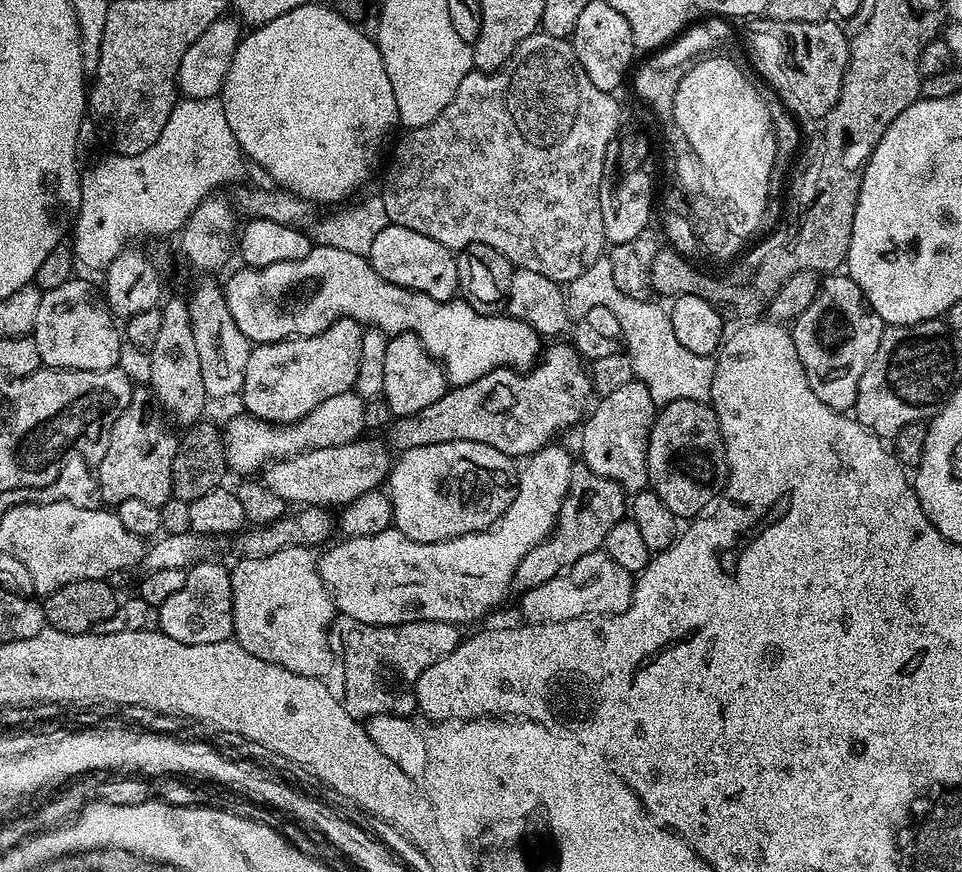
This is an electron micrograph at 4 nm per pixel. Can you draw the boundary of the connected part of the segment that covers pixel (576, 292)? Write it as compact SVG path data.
M605 254L566 286L564 305L571 323L581 323L595 306L605 306L613 311L618 318L622 340L626 342L625 349L631 358L633 377L650 390L650 396L658 406L672 401L709 401L716 369L715 359L693 354L682 346L682 342L675 337L671 313L650 301L648 298L630 298L622 293L614 280L610 258Z

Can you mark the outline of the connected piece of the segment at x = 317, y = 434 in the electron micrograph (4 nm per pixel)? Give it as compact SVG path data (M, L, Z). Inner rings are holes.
M355 391L334 394L334 398L326 398L310 414L306 414L293 424L268 424L256 416L239 414L228 425L223 425L224 457L228 459L228 467L234 473L256 474L273 460L285 460L287 456L302 454L310 450L322 450L330 446L352 444L361 439L364 428L364 408L366 401Z

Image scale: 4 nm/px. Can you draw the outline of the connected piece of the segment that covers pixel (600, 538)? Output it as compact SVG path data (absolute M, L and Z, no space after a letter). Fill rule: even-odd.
M582 462L573 463L568 496L560 507L556 526L542 543L534 546L526 558L522 558L522 562L518 562L515 587L523 590L542 586L542 582L550 582L550 578L574 566L578 558L586 558L586 554L601 551L606 534L610 534L610 529L618 526L618 522L625 519L625 516L626 493L618 486L618 482L610 482L610 478L594 474L594 470Z

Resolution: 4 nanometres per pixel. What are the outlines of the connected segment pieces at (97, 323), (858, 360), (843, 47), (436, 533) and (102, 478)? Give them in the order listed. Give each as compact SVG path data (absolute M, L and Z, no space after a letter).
M73 278L54 290L43 293L38 306L38 322L31 338L38 346L40 363L45 368L69 368L75 372L101 372L117 367L120 361L122 332L108 308L99 287Z
M832 274L821 283L818 294L806 310L796 317L790 331L798 362L806 370L810 390L836 412L855 409L858 382L878 350L886 325L868 305L864 291L847 274Z
M767 18L755 19L748 32L748 52L752 55L752 64L758 75L764 79L767 87L773 88L788 111L797 118L805 116L808 120L823 121L828 111L838 102L844 75L848 69L849 33L839 28L835 19L819 22L776 22Z
M442 442L399 453L388 473L386 491L392 500L392 523L414 542L438 542L486 530L514 502L518 464L482 442Z
M140 390L133 391L132 403L114 422L106 454L95 465L96 484L100 487L100 499L105 505L115 506L126 498L139 498L160 508L172 494L172 463L178 443L177 433L172 433L146 405Z

